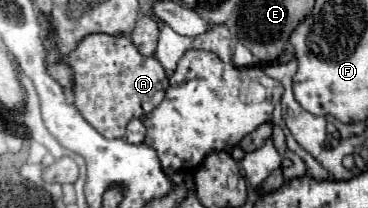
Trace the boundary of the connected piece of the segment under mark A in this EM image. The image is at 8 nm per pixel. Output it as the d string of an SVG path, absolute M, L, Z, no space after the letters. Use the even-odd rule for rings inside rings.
M104 33L88 35L82 39L82 43L78 43L78 47L68 55L66 61L74 69L74 95L76 95L78 111L106 139L124 137L128 121L134 117L140 119L142 115L148 115L164 99L166 89L168 89L168 77L166 77L160 61L156 57L140 55L140 51L132 43L132 39L126 35L118 35L118 37L104 35Z

